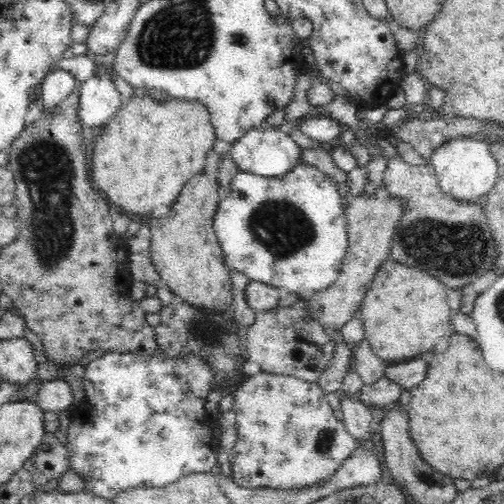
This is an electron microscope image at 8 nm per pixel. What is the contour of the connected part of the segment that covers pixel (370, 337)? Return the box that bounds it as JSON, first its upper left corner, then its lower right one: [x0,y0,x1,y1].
[358,259,450,361]

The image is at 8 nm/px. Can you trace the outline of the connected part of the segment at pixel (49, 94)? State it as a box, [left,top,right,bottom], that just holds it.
[40,68,78,109]

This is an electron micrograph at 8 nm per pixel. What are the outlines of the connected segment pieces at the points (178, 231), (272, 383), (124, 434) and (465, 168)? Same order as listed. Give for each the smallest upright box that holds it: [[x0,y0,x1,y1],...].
[[150,172,231,311],[229,372,358,490],[67,349,216,501],[428,137,499,201]]

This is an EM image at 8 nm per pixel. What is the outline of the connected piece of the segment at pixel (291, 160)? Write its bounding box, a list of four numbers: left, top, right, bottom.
[231,127,303,176]

